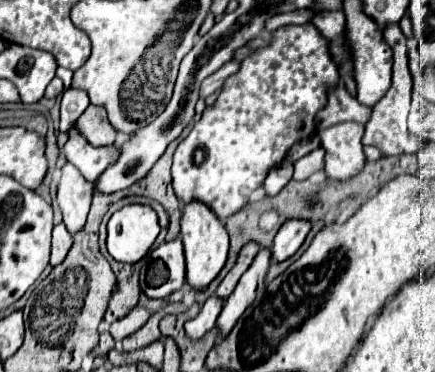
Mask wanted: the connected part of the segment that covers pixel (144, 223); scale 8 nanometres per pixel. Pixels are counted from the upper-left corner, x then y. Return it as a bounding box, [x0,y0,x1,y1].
[108,204,158,264]

